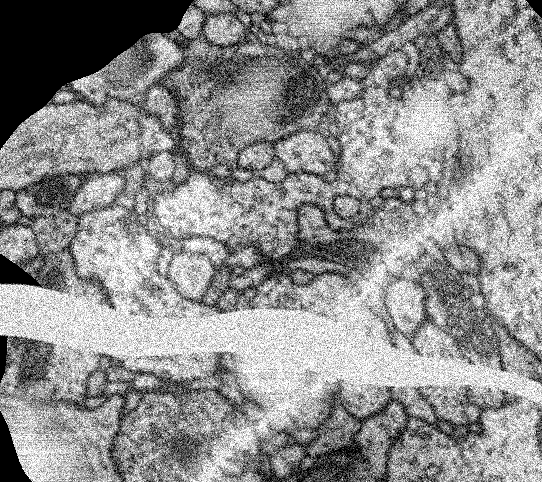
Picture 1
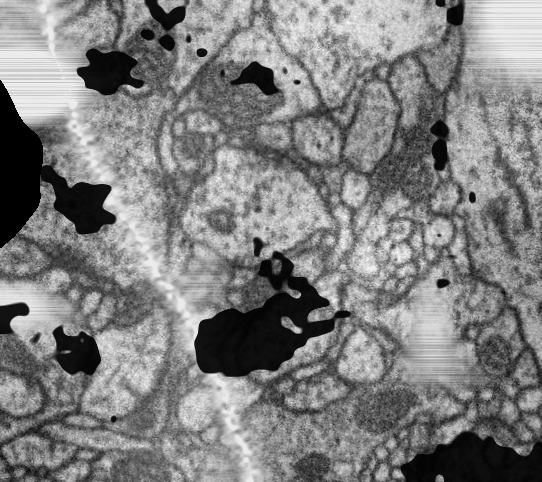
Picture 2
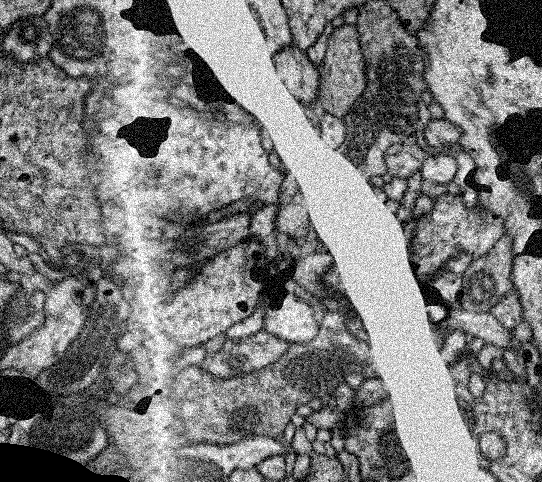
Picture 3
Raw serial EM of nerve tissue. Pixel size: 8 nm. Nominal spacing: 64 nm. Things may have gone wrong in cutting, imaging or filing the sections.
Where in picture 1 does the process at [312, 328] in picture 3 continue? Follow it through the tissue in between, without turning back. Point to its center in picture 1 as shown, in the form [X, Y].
[306, 151]

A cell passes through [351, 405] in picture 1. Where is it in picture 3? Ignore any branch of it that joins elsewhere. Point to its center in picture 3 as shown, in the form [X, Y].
[294, 72]

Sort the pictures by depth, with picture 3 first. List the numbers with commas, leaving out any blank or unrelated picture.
3, 2, 1

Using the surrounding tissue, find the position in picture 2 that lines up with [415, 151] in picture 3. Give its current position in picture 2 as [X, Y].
[419, 216]

